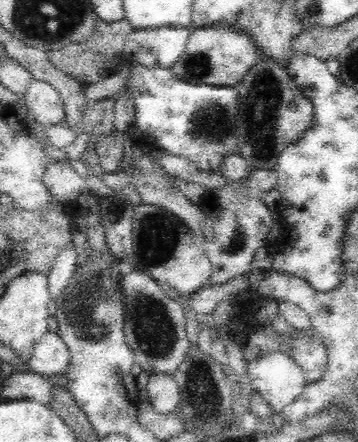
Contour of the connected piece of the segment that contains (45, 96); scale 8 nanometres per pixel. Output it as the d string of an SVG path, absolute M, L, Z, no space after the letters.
M33 78L23 98L28 113L42 126L49 127L65 121L64 103L60 93L47 82Z

